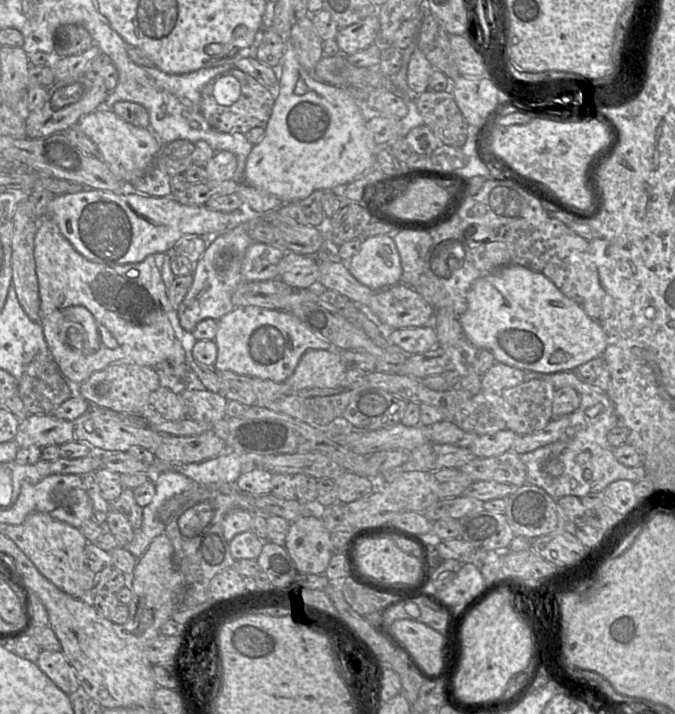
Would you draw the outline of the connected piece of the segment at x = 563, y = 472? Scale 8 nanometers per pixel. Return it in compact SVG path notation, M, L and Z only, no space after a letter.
M528 371L527 380L536 378L550 382L556 390L572 387L579 393L581 401L579 407L569 414L570 424L576 430L573 439L567 442L557 441L521 455L527 467L526 483L541 487L558 500L567 495L583 498L590 492L604 491L609 484L617 480L639 482L647 478L643 466L625 466L614 455L614 448L608 442L607 435L619 424L619 418L606 392L582 381L575 371Z

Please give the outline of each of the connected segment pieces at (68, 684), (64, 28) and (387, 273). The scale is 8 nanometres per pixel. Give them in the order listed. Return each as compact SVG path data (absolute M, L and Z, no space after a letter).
M42 650L36 664L67 696L70 697L82 692L75 670L61 651Z
M66 24L58 27L53 36L54 53L66 57L82 53L94 44L88 31L77 24Z
M376 235L362 242L359 251L347 263L350 273L361 284L372 290L384 290L400 283L401 258L392 235Z

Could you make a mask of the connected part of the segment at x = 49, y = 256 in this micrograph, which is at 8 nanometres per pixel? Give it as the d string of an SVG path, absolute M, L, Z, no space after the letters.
M45 217L35 235L34 259L39 284L39 323L51 358L72 385L80 385L93 373L112 364L133 363L157 369L162 364L185 363L185 350L172 327L173 309L156 265L156 254L138 263L96 263L78 253L50 217Z

